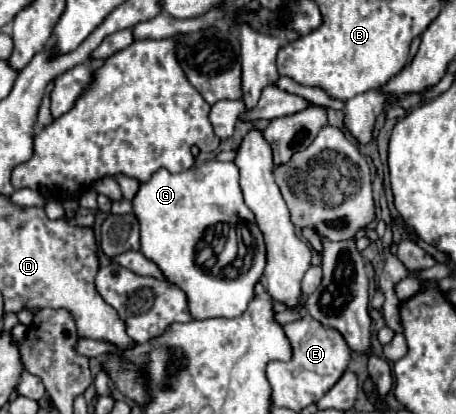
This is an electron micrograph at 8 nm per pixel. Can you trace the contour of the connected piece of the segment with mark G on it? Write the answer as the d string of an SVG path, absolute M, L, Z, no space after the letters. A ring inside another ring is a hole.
M210 161L200 167L192 167L182 173L170 173L158 169L150 181L140 183L138 193L132 199L132 209L140 221L140 251L146 259L154 261L170 283L180 287L190 305L194 319L210 317L238 317L246 311L254 297L254 285L260 281L266 265L266 253L262 235L256 227L254 213L248 209L238 183L238 167L234 163ZM248 221L248 231L254 235L252 265L242 269L242 275L234 279L214 277L205 271L198 271L195 262L198 239L202 239L208 227L217 223L238 223Z

